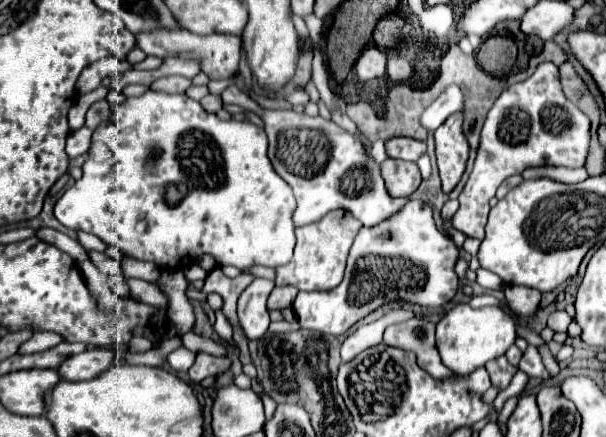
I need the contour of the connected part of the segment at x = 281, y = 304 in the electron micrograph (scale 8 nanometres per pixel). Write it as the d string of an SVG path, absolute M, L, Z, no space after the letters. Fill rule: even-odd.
M293 286L273 288L273 292L271 292L271 296L269 296L269 310L291 308L295 296L297 296L297 288L293 288Z

